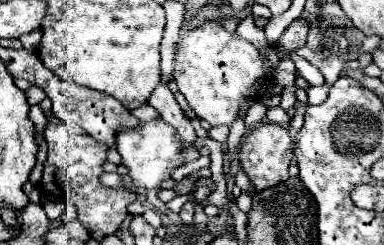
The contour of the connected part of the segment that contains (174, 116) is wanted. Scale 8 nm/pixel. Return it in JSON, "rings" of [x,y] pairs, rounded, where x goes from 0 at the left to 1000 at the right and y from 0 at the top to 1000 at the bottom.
{"rings":[[[414,339],[404,355],[404,371],[393,380],[388,412],[383,412],[393,437],[409,445],[409,461],[461,527],[461,543],[482,567],[482,576],[508,576],[508,527],[503,510],[482,486],[466,420],[456,412],[456,388],[445,380],[445,363],[430,347],[430,339]]]}

